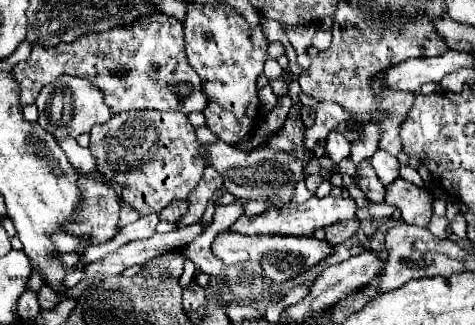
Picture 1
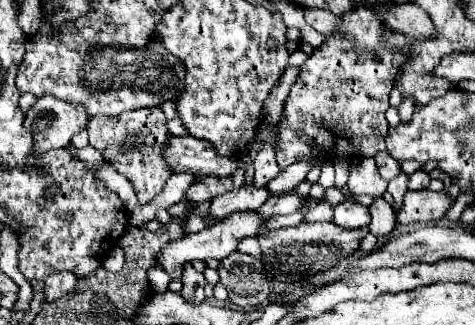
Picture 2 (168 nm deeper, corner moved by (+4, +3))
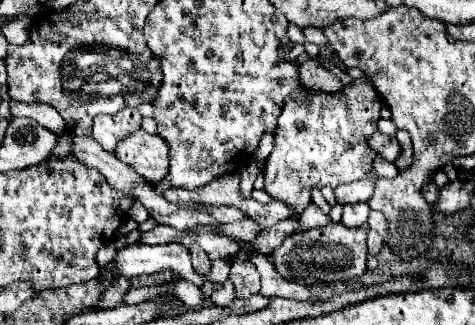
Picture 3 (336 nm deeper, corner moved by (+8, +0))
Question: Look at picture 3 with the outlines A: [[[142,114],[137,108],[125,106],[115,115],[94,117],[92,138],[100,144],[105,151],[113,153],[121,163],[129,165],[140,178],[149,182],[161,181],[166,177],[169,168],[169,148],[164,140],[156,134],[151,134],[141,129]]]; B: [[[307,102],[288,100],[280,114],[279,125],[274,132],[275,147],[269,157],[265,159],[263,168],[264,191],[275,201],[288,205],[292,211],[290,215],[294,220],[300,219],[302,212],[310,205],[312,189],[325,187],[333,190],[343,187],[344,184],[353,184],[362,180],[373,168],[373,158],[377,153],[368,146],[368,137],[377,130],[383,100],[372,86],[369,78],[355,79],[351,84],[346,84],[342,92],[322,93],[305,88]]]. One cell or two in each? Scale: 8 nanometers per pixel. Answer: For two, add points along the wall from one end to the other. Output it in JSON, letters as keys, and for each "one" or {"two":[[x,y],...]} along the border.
{"A":{"two":[[140,128],[125,136],[115,146],[114,151]]},"B":"one"}

